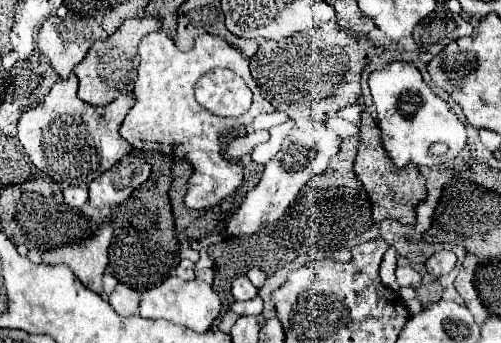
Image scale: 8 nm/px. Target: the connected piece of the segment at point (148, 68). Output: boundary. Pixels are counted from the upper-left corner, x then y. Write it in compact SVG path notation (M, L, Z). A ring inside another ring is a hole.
M150 33L142 39L138 47L140 67L136 77L136 107L126 115L120 131L122 137L134 147L142 151L170 151L176 157L184 157L194 165L194 173L190 177L190 189L184 197L186 207L190 209L210 209L218 205L224 197L228 197L242 183L242 167L228 159L220 149L220 133L230 127L250 125L256 115L272 113L274 107L260 95L258 85L250 75L250 61L244 59L232 45L228 45L222 37L216 35L200 35L194 47L188 53L182 53L174 41L162 33ZM226 67L236 71L246 85L252 89L254 99L248 113L242 117L218 117L208 113L194 99L194 83L200 75L210 69ZM210 173L210 175L204 175Z

